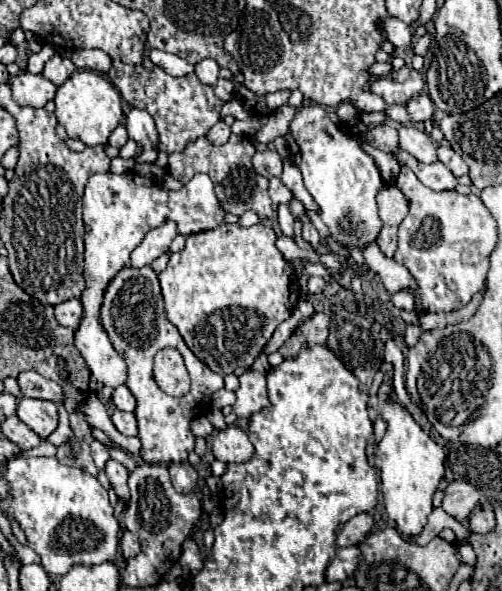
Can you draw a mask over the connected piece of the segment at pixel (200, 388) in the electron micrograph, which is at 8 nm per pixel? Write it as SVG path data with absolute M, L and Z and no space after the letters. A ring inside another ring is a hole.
M145 265L141 269L125 267L121 269L105 289L101 305L101 325L109 335L115 351L125 359L129 367L127 387L137 399L137 423L141 439L141 461L169 465L187 461L189 451L195 447L195 435L191 433L191 421L199 415L207 415L211 409L211 395L223 387L223 377L211 373L191 349L185 345L177 327L167 321L165 305L159 289L157 273ZM163 347L175 347L187 359L187 371L191 375L191 391L183 397L165 395L153 379L153 357Z

